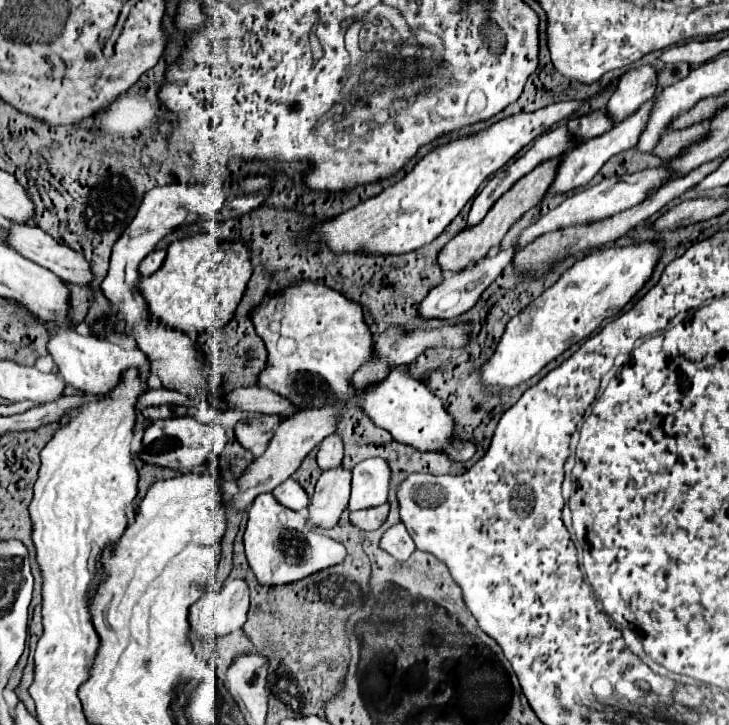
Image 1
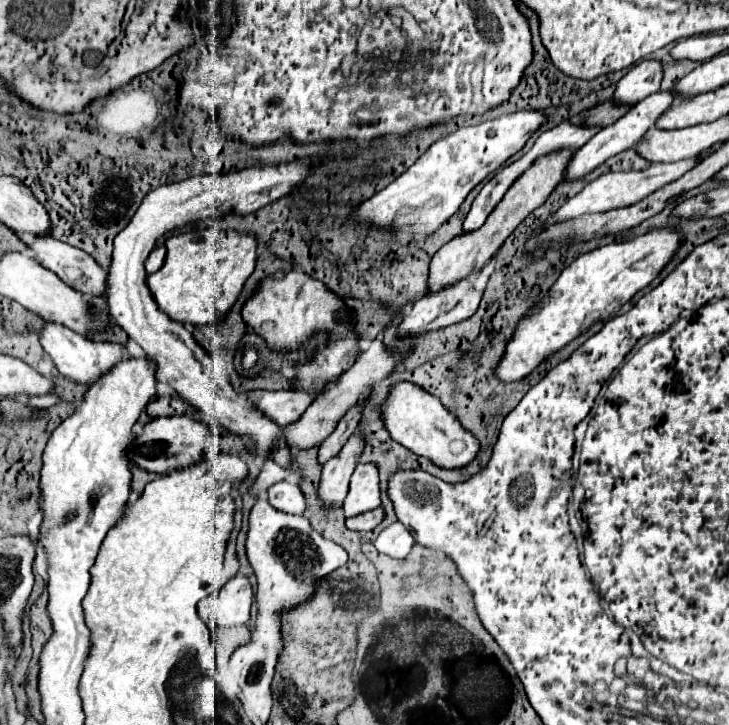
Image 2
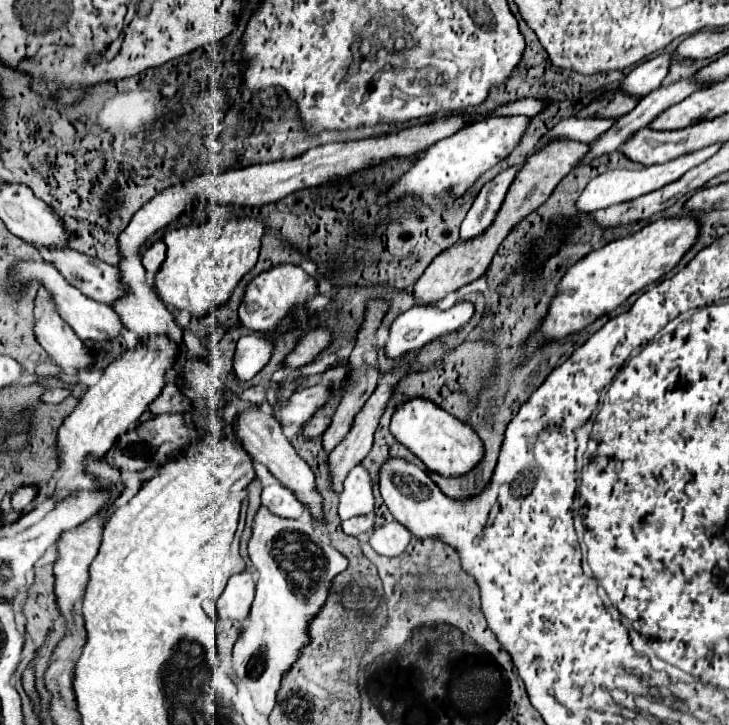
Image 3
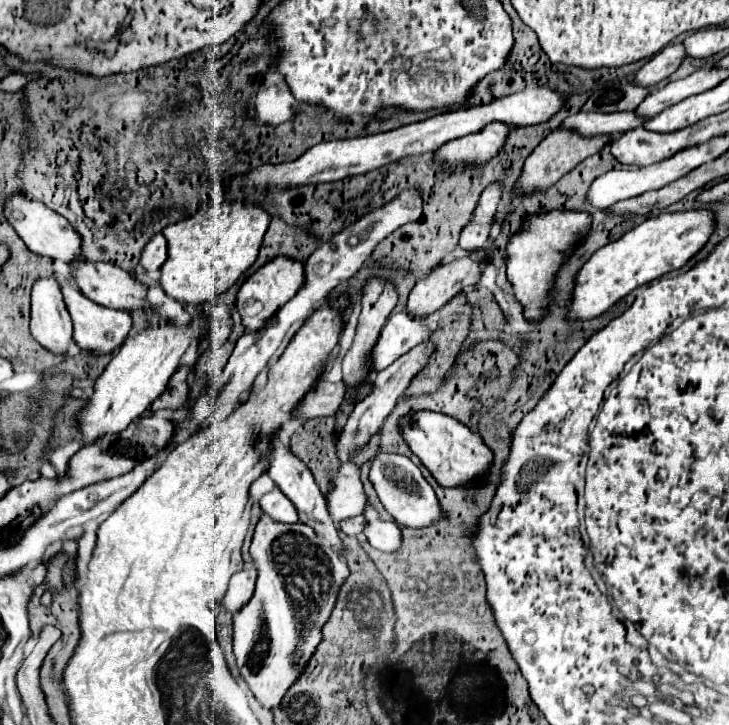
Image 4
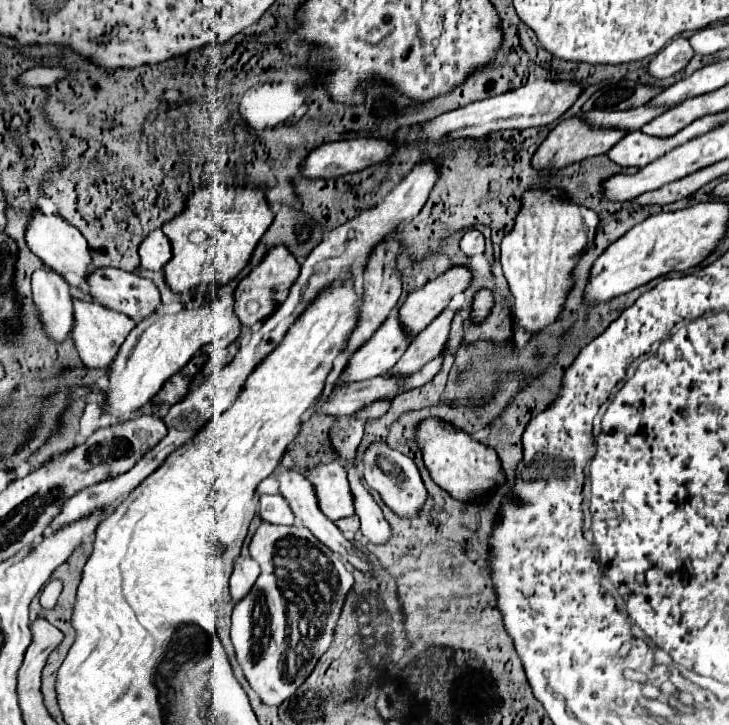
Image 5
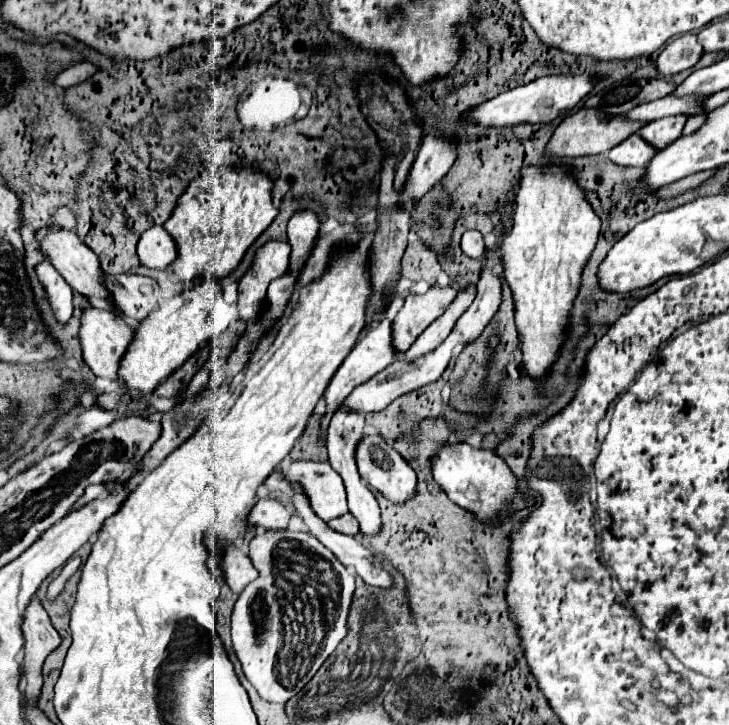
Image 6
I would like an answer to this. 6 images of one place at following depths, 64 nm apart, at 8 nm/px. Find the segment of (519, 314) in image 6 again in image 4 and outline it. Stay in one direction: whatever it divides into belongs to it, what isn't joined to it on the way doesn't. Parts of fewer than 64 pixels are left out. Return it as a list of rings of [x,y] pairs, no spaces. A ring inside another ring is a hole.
[[[552,210],[552,212],[530,218],[524,224],[522,232],[508,240],[506,274],[514,286],[516,298],[520,302],[524,302],[526,316],[532,316],[532,320],[536,320],[536,316],[540,316],[540,300],[544,300],[544,296],[548,294],[548,284],[552,284],[554,272],[558,272],[560,264],[564,262],[564,256],[568,256],[568,248],[572,248],[572,244],[576,244],[576,240],[580,240],[580,236],[584,236],[584,232],[588,232],[590,222],[592,220],[590,220],[588,212]]]

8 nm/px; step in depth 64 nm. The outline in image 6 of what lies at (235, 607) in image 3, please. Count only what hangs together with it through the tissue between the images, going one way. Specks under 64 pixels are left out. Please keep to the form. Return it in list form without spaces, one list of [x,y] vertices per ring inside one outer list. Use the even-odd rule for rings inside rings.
[[[226,546],[222,570],[226,576],[226,584],[230,586],[230,590],[234,594],[240,594],[242,588],[246,588],[248,582],[256,580],[256,576],[258,576],[258,570],[254,568],[248,554],[244,554],[236,546]]]

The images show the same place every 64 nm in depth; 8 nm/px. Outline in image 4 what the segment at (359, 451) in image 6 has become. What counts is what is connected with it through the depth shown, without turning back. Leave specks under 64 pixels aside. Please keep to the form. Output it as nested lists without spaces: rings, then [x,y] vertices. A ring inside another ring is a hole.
[[[378,454],[370,468],[370,480],[376,488],[380,502],[398,524],[414,530],[422,530],[446,518],[446,512],[440,508],[436,492],[432,490],[428,480],[422,476],[420,468],[410,458],[400,454]]]

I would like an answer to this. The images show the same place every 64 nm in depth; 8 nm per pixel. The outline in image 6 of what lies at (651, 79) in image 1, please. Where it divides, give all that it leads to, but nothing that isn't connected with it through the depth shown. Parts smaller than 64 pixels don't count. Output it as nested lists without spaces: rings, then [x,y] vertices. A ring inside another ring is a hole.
[[[684,34],[666,44],[654,64],[662,76],[672,76],[686,68],[692,68],[700,56],[702,48],[700,44],[696,44],[696,34]]]

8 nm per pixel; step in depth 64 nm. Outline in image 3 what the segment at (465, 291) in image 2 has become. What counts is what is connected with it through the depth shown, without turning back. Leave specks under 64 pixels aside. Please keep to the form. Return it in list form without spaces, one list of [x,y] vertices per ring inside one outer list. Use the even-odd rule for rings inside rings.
[[[456,300],[454,306],[452,308],[446,308],[446,310],[442,310],[438,304],[414,304],[410,310],[406,310],[404,314],[400,314],[392,322],[390,336],[388,336],[388,342],[386,342],[386,354],[388,354],[388,358],[402,356],[406,350],[420,348],[426,342],[430,342],[430,340],[434,340],[434,338],[438,338],[442,334],[448,334],[452,330],[458,330],[472,316],[474,316],[474,304],[470,300]]]

